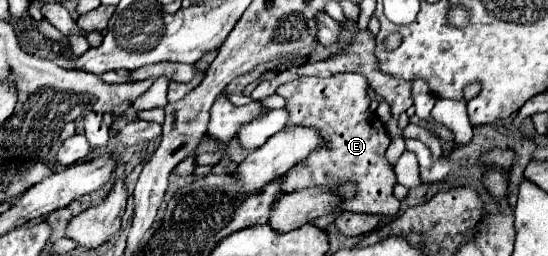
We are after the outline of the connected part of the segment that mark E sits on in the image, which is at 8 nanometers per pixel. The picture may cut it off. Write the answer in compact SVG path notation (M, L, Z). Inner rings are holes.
M335 74L329 78L303 76L277 88L277 94L285 98L285 108L289 112L289 124L285 128L309 126L321 132L319 148L315 148L315 152L285 172L281 192L295 192L321 184L337 186L341 182L351 182L357 184L357 196L353 196L353 200L341 200L341 204L337 204L337 212L333 212L335 216L347 210L355 214L363 212L391 218L397 216L401 208L401 202L393 196L393 186L397 180L393 166L385 158L391 140L385 124L379 118L377 124L373 122L367 88L367 80L361 74Z

